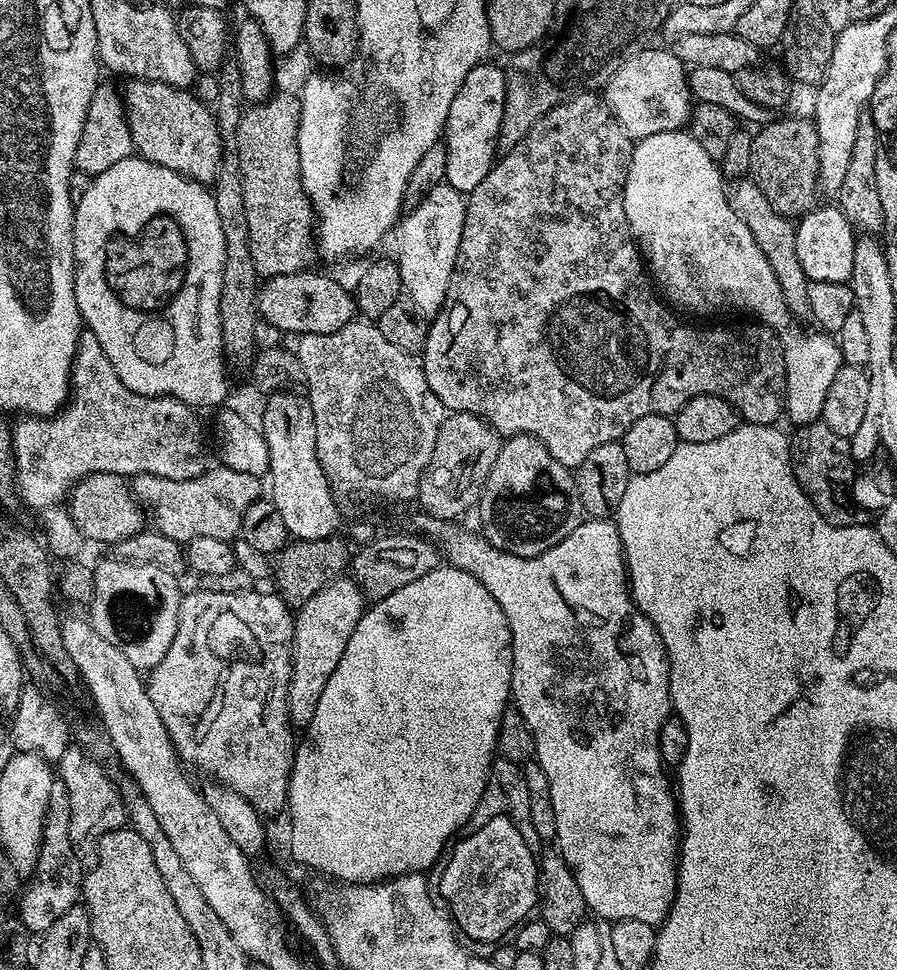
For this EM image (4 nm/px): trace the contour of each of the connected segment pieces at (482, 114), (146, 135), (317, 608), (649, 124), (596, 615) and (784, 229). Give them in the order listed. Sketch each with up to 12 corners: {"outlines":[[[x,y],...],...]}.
{"outlines":[[[466,74],[442,137],[444,178],[474,190],[498,159],[506,78]],[[135,78],[122,99],[135,151],[205,186],[225,145],[188,88]],[[337,578],[295,613],[288,714],[307,726],[366,611]],[[667,47],[625,55],[602,89],[633,141],[683,129],[686,65]],[[427,521],[512,635],[555,847],[608,922],[676,896],[668,655],[615,523]],[[751,178],[728,201],[766,254],[793,317],[807,317],[809,279],[795,223]]]}

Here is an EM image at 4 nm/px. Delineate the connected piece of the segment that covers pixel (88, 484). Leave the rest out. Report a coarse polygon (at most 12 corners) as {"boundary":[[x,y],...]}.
{"boundary":[[99,472],[66,507],[88,542],[115,546],[146,528],[129,481]]}

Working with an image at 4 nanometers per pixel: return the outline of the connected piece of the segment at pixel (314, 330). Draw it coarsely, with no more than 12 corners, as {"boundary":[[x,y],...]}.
{"boundary":[[313,270],[267,277],[261,321],[330,334],[357,319],[351,291]]}

